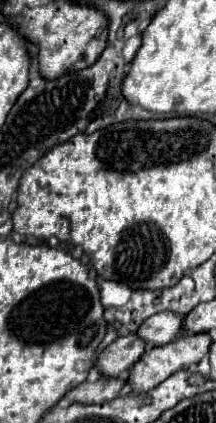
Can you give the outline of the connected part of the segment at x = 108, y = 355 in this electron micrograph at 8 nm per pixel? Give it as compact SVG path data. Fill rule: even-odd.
M128 332L118 336L98 358L96 366L106 376L122 376L128 374L136 360L144 354L146 342L136 334Z

